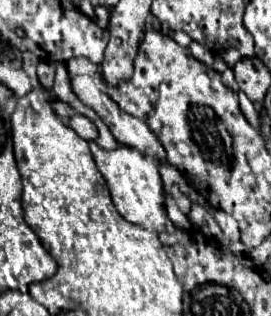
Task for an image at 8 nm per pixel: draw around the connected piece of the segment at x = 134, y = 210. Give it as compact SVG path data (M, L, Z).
M91 143L91 155L97 171L101 173L101 177L109 187L109 195L121 217L143 227L155 227L157 231L173 231L173 225L165 215L163 185L157 171L157 163L151 155L139 153L137 149L125 145L117 145L107 151L97 147L97 143Z

